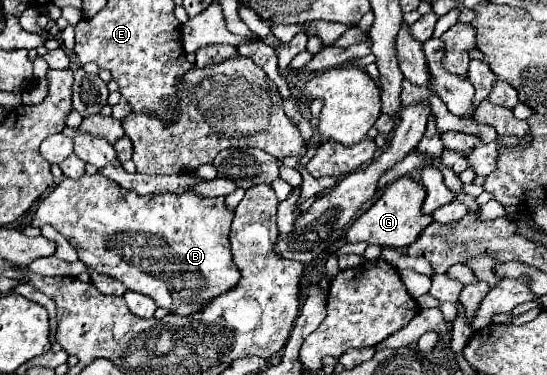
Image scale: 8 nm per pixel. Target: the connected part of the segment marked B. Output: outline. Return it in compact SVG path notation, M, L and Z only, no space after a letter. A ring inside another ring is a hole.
M85 174L79 180L63 178L51 194L47 194L33 216L33 226L49 224L63 234L77 250L79 260L99 274L117 278L129 290L151 296L171 314L191 316L217 296L239 284L239 270L233 264L229 248L229 226L233 212L225 208L225 198L199 198L185 194L147 194L139 196L113 184L103 174Z

